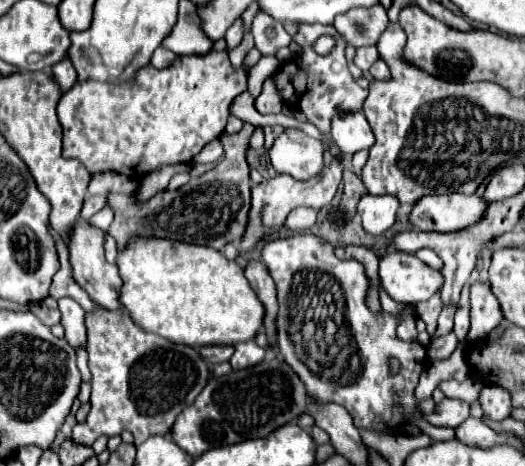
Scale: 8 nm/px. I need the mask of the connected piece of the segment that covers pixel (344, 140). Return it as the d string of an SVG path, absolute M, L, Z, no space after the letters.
M344 113L332 119L332 139L342 153L354 155L356 151L370 149L374 133L362 113Z

